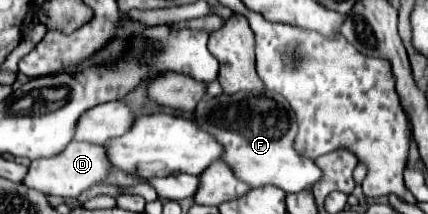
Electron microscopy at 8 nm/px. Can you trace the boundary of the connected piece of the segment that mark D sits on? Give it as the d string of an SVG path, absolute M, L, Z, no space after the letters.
M71 142L63 152L55 154L55 156L31 160L29 170L23 178L23 184L27 188L39 190L43 194L53 194L53 196L63 196L63 198L77 198L89 186L93 186L97 182L103 182L107 178L109 170L113 170L113 168L105 158L105 146L95 146L95 144L87 144L87 142Z

